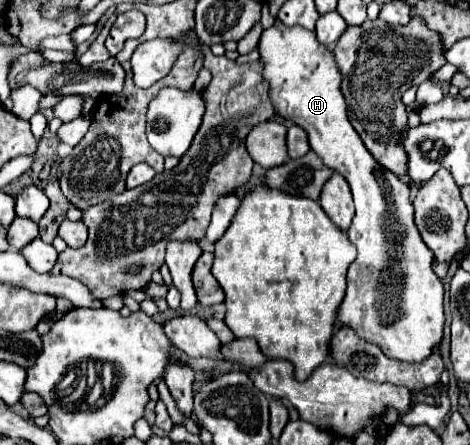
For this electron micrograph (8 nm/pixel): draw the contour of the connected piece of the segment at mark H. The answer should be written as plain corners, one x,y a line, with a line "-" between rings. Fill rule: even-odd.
276,20
274,26
262,32
260,42
258,42
258,52
260,52
260,62
264,68
264,78
270,84
270,100
272,100
272,106
276,108
276,114
306,130
310,148
322,158
322,162
328,168
336,170
348,180
350,190
354,194
356,216
352,220
352,226
348,228
348,238
358,248
358,258
348,268
348,276
346,276
348,288
346,288
344,302
340,304
340,310
338,310
338,324
352,326
356,334
360,334
360,338
372,344
378,344
384,350
384,354
388,354
390,358
404,360
404,362
420,362
428,358
432,348
438,346
442,340
444,288
442,288
440,278
434,274
432,269
433,253
428,246
424,246
412,222
410,188
402,184
396,174
392,174
390,170
384,170
384,166
374,160
374,156
368,152
358,132
352,128
348,120
346,102
340,90
342,76
334,62
334,54
330,48
320,46
314,32
304,30
302,26
286,26
280,20
-
390,224
396,226
394,234
390,232
-
386,274
400,276
400,284
396,284
396,300
394,300
396,312
390,312
390,306
386,304
386,296
380,290
380,286
384,284
382,276

